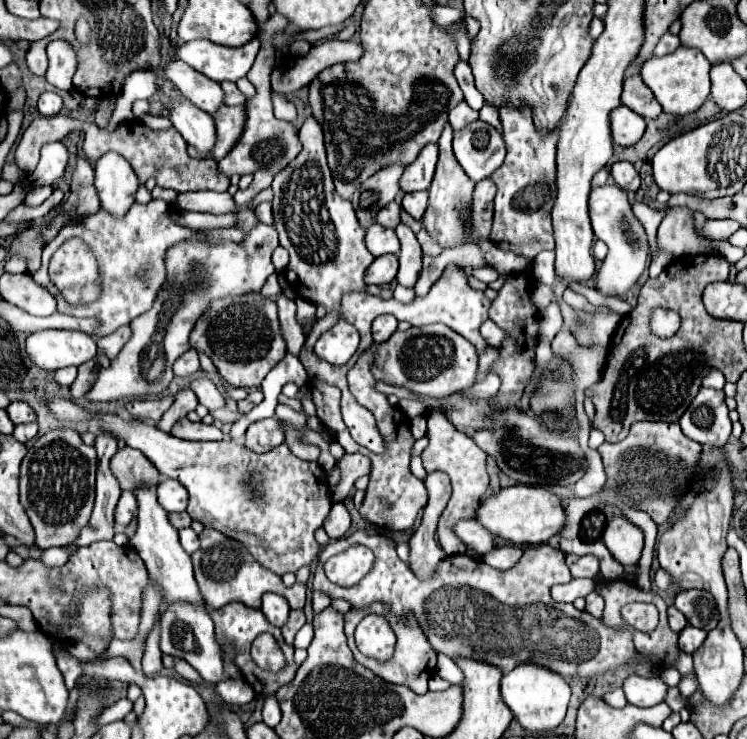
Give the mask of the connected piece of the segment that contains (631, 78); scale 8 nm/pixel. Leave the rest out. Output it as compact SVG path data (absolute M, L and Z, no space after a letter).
M637 73L625 77L621 103L627 105L629 109L633 109L635 113L639 113L645 119L655 119L663 111L661 105L655 101L651 89L643 83L641 75L637 75Z

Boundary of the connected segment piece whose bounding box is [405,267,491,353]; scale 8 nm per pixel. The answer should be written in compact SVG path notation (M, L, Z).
M447 267L443 275L431 285L429 293L425 297L415 297L411 303L405 303L405 321L411 325L429 325L429 323L445 323L465 339L469 339L477 351L481 353L487 343L479 333L479 327L483 321L487 321L487 311L491 307L491 301L483 295L483 291L475 291L469 287L469 275L465 269L459 267Z

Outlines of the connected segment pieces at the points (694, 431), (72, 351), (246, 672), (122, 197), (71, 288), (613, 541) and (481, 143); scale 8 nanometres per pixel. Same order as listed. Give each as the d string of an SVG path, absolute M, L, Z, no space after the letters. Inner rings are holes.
M701 387L689 409L679 419L679 425L689 439L709 447L723 447L731 437L731 419L727 413L725 393Z
M37 331L27 337L25 351L33 365L43 371L57 371L69 365L83 365L97 355L95 341L81 331Z
M229 603L229 605L221 607L221 609L213 609L209 615L211 615L213 623L215 623L217 641L219 641L219 643L229 641L229 643L235 645L235 665L237 665L239 671L243 673L245 681L247 681L259 695L265 695L265 693L269 695L269 689L267 689L269 685L267 685L267 683L271 683L271 679L273 679L273 693L275 693L279 687L287 685L287 683L295 677L299 665L293 661L293 647L285 643L285 639L283 639L283 635L281 635L281 629L279 629L279 627L273 627L273 625L265 619L265 615L263 615L259 609L251 609L251 607L245 607L245 605L241 605L241 603ZM261 633L271 633L271 635L277 639L279 647L283 649L283 653L285 653L285 657L287 657L287 667L285 667L283 671L275 673L275 675L271 675L271 673L267 673L267 671L261 671L261 677L259 677L257 665L253 663L253 659L251 659L251 655L249 655L249 649L251 649L253 639L255 639L257 635L261 635Z
M105 153L95 163L95 189L101 207L109 207L113 217L121 217L135 203L139 179L125 157Z
M69 239L53 253L49 277L73 305L95 301L99 295L95 255L79 239Z
M615 517L607 523L607 529L603 533L603 543L615 557L615 561L619 561L623 567L629 567L635 565L641 557L643 531L629 519Z
M473 121L457 131L453 137L453 151L471 181L489 177L505 159L503 137L483 121Z

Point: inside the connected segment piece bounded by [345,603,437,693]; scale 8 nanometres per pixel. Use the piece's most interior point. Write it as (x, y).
(413, 662)

